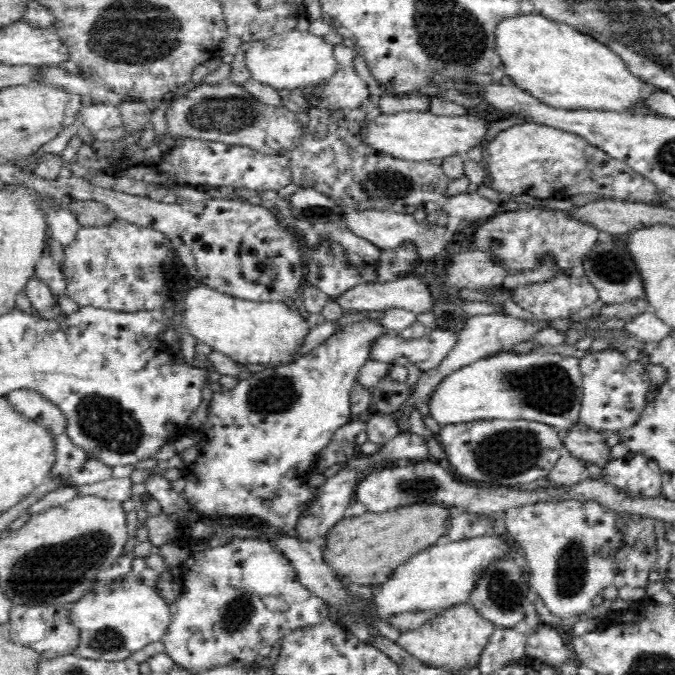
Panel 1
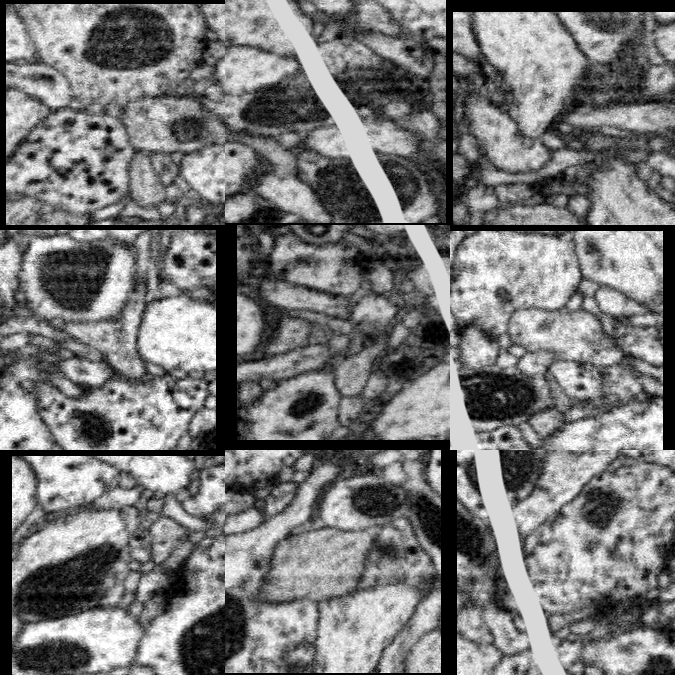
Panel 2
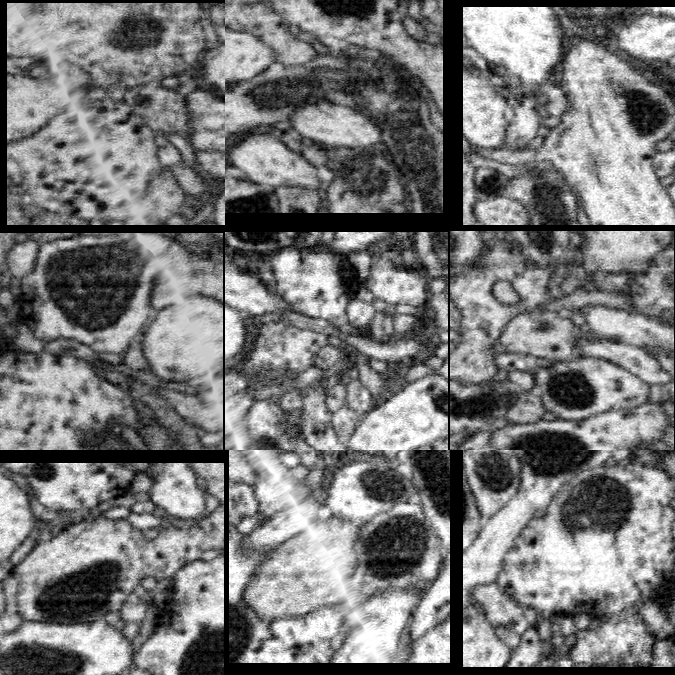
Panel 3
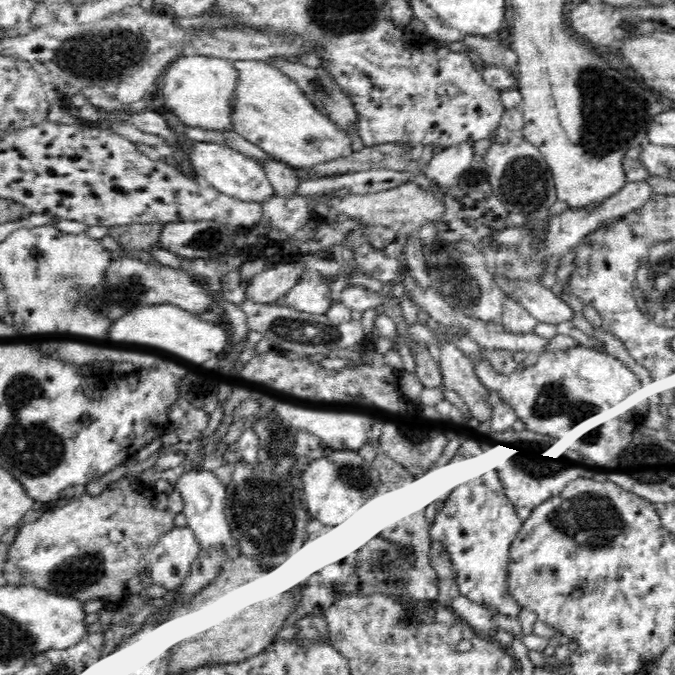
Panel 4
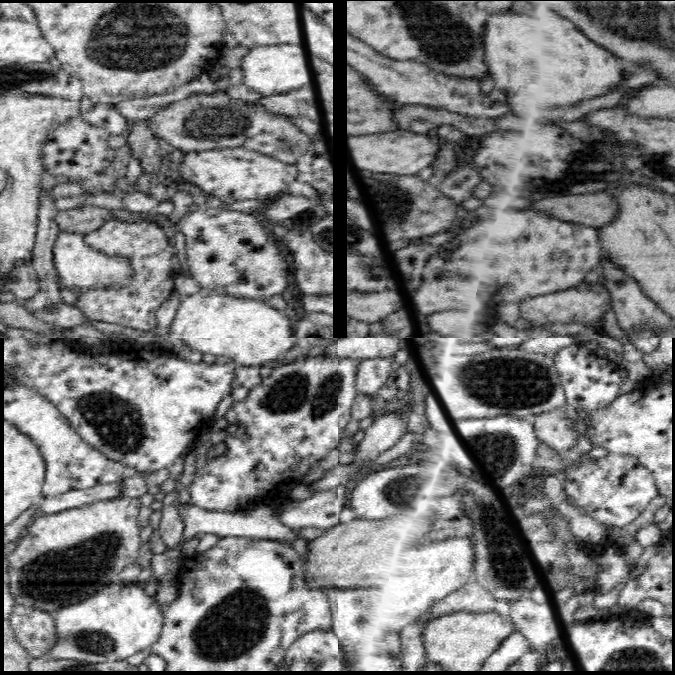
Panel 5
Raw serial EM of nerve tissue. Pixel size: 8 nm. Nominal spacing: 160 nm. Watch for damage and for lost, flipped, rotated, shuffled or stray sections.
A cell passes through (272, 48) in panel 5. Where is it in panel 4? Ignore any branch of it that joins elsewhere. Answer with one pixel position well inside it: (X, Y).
(202, 90)

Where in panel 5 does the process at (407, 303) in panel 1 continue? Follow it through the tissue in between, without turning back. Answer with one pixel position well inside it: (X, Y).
(370, 306)

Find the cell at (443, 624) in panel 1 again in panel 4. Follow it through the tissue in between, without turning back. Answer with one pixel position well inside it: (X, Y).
(416, 670)

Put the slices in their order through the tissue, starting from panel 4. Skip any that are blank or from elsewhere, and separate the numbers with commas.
4, 3, 2, 5, 1

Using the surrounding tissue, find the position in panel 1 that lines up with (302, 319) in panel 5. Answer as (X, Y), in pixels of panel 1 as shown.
(297, 314)

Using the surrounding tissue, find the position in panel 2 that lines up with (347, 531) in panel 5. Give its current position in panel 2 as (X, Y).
(328, 532)

